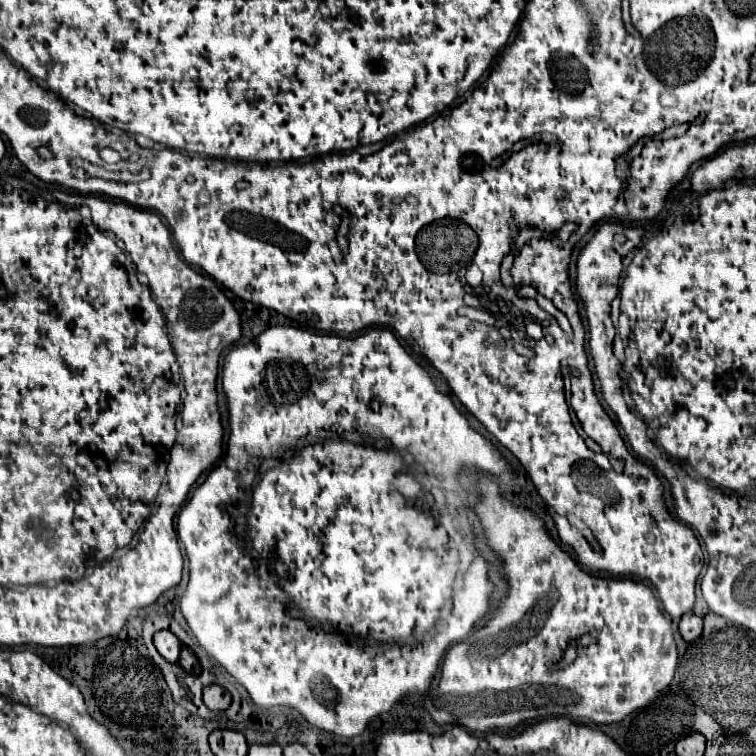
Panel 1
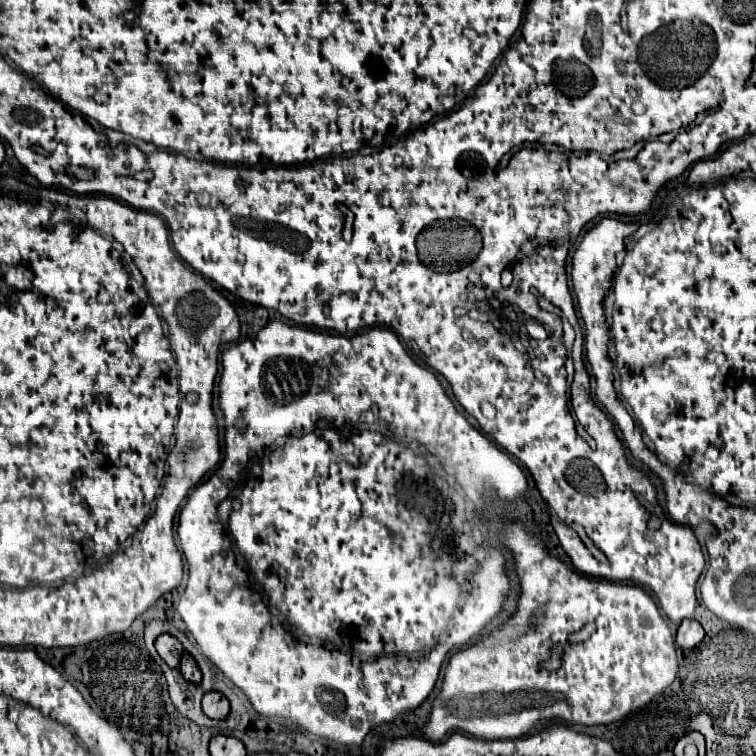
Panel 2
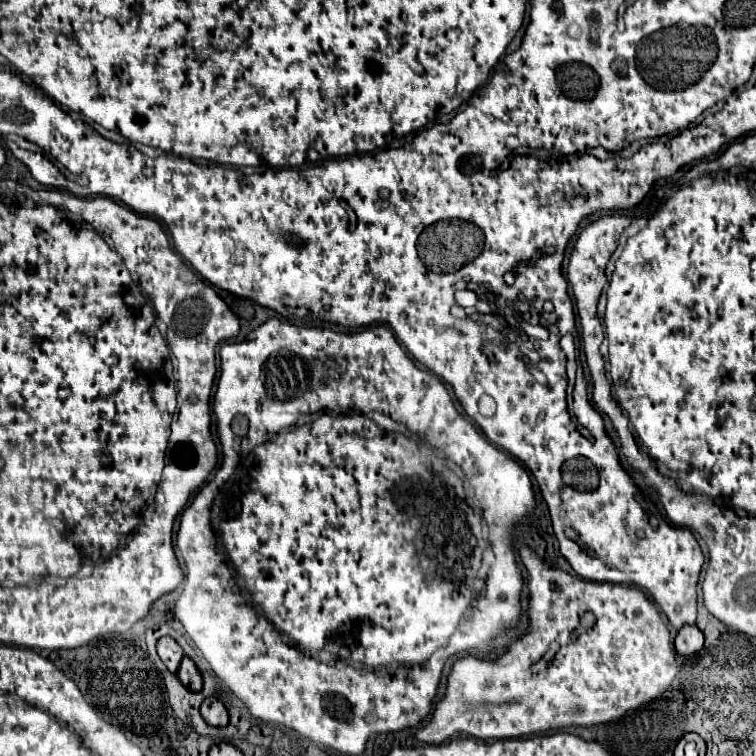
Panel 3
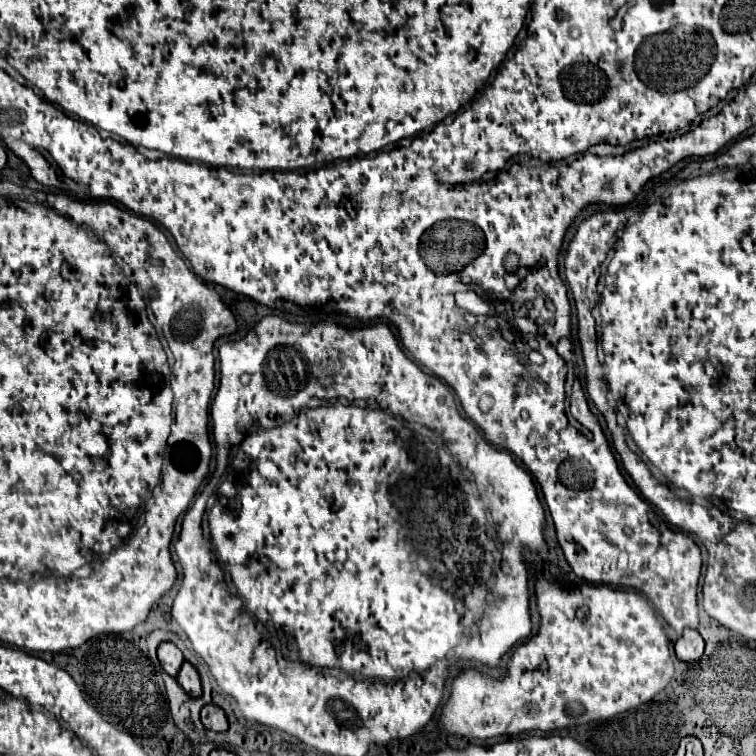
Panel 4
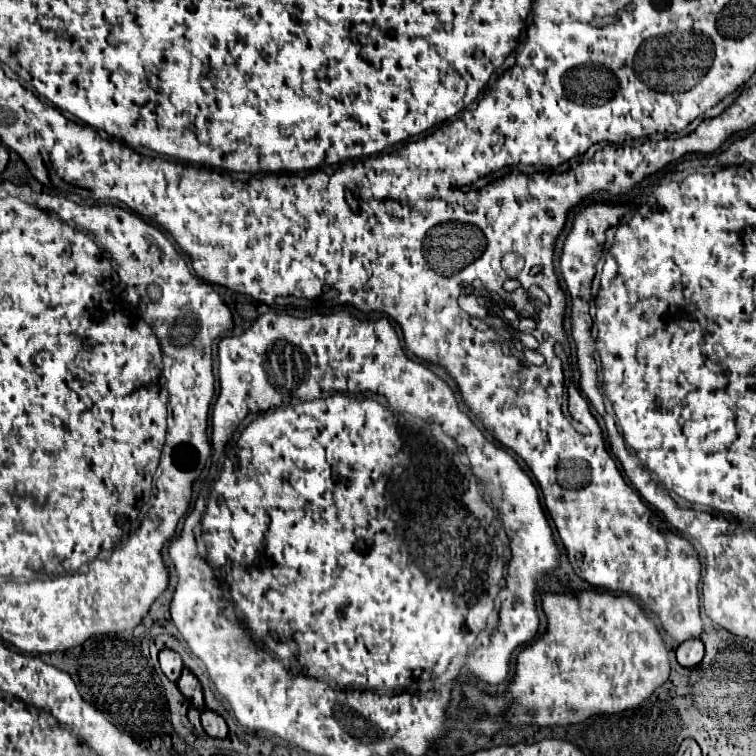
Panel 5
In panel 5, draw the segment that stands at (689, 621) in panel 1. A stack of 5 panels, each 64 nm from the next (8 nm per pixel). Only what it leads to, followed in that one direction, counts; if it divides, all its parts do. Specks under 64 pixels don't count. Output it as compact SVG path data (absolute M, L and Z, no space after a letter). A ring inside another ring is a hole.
M700 638L696 640L686 640L684 644L678 646L676 658L682 666L696 666L704 658L704 644Z

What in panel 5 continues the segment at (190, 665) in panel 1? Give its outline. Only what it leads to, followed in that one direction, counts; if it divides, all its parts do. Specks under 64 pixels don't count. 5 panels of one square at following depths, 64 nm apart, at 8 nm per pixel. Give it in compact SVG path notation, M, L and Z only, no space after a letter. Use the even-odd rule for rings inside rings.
M184 668L180 678L178 678L178 688L180 692L198 708L204 706L204 700L202 700L202 686L200 682L196 680L196 676L190 672L190 668Z

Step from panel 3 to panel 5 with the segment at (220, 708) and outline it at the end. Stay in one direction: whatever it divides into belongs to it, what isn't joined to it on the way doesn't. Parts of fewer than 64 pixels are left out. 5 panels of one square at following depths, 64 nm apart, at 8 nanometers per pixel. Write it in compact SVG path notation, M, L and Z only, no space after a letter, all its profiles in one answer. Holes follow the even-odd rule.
M208 708L202 710L202 726L204 726L206 734L216 736L216 738L226 738L226 734L228 734L228 726L226 726L224 718L218 712L208 710Z

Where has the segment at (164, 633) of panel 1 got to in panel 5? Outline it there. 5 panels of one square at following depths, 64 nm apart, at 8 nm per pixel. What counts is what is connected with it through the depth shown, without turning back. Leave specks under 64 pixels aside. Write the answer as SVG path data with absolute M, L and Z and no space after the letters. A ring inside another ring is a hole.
M164 648L160 652L160 666L162 666L162 672L168 676L168 680L176 682L180 672L182 672L182 668L184 668L184 662L180 660L178 652L174 652L170 648Z

